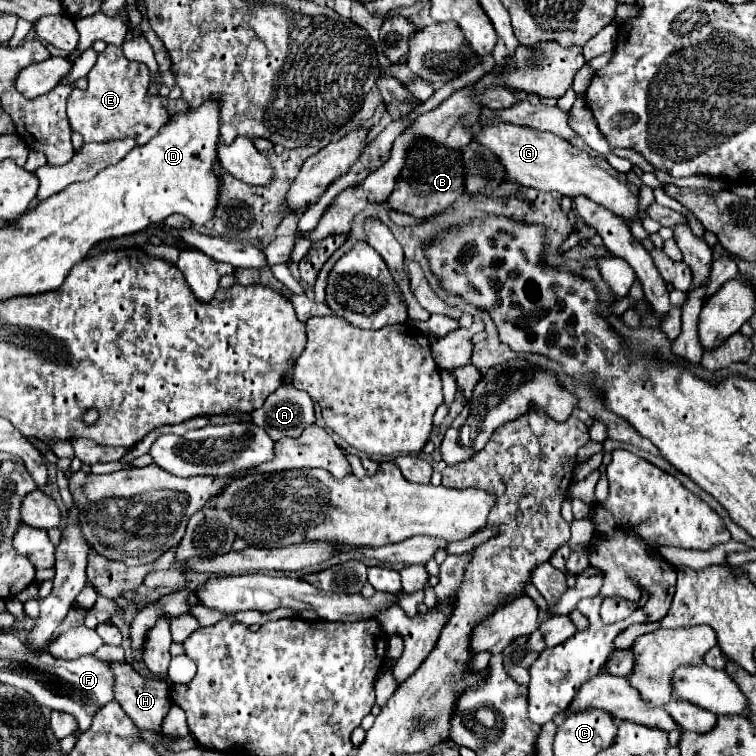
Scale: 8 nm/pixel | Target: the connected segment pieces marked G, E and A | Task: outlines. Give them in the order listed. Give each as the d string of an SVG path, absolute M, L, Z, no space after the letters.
M499 122L499 124L483 124L477 140L481 146L491 150L499 158L507 178L523 186L557 192L569 198L583 194L589 196L593 202L605 206L607 210L615 212L617 216L623 216L623 220L627 222L633 222L637 218L637 202L639 202L637 186L633 186L625 174L611 168L607 160L599 156L589 156L587 152L571 146L567 140L551 132L541 132L511 122Z
M109 44L99 56L95 66L87 74L87 88L73 88L67 98L67 118L75 132L83 136L85 142L109 142L133 138L137 144L147 144L163 124L169 122L169 112L157 100L159 96L149 96L151 74L145 64L127 60L121 46Z
M281 386L267 396L265 404L253 412L253 422L269 430L273 440L297 438L315 422L313 400L307 392L293 386Z

